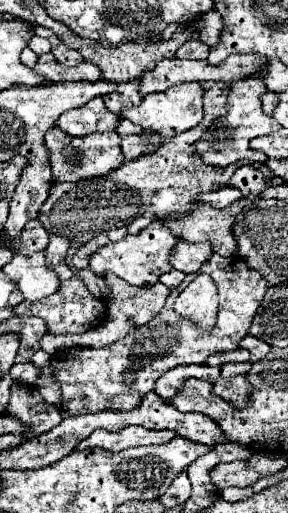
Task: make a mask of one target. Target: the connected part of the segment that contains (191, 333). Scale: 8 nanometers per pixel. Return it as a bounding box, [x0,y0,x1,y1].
[50,253,266,415]

